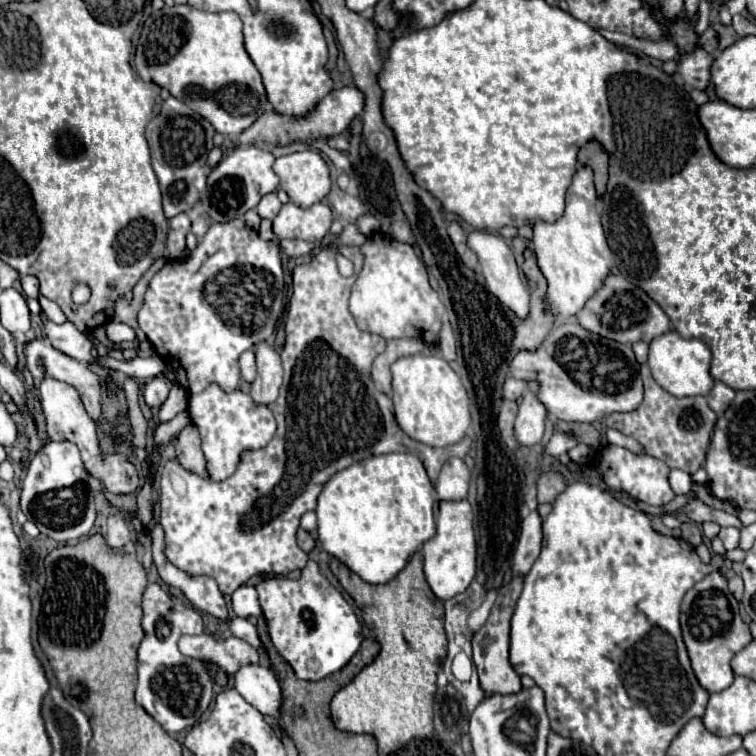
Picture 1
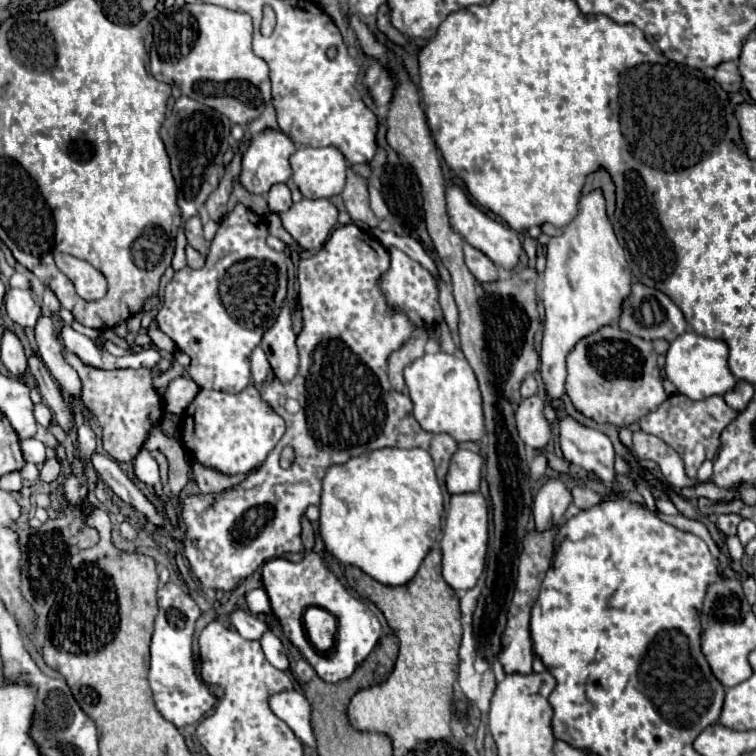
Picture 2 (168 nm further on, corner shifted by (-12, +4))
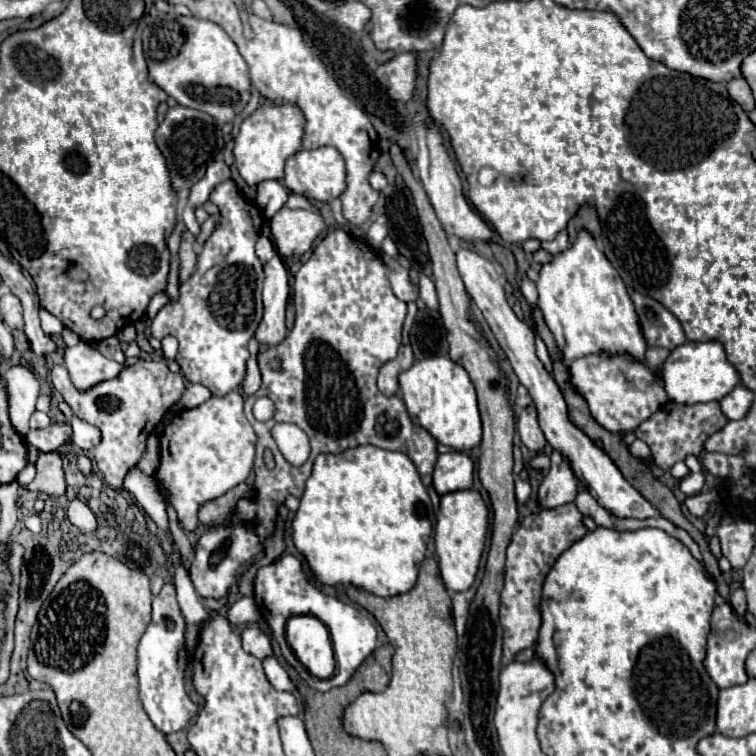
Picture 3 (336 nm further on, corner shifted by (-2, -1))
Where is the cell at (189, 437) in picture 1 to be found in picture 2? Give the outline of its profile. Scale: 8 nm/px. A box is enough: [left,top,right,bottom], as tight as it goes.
[192,462,244,494]

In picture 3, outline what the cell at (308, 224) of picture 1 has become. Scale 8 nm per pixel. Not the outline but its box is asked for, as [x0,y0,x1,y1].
[270,207,324,257]

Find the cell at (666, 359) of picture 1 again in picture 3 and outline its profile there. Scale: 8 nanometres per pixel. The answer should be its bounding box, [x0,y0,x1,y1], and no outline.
[664,341,740,405]

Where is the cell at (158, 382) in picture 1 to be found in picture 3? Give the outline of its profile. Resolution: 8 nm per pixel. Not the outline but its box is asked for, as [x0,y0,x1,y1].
[172,385,212,411]

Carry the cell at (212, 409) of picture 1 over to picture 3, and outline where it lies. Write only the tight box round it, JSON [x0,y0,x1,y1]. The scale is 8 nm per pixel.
[154,391,256,531]

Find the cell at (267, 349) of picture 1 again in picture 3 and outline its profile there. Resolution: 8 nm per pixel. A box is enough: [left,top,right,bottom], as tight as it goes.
[256,255,288,345]

